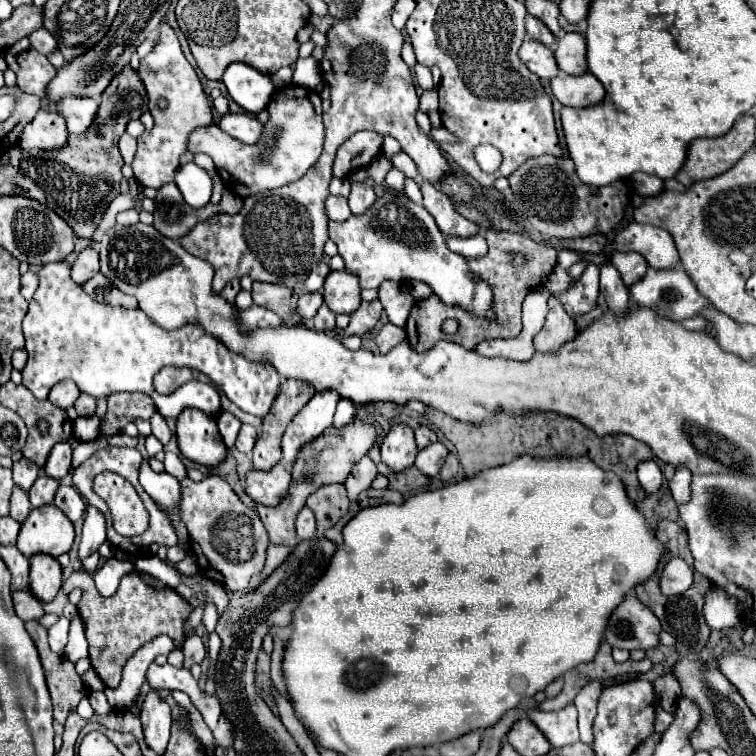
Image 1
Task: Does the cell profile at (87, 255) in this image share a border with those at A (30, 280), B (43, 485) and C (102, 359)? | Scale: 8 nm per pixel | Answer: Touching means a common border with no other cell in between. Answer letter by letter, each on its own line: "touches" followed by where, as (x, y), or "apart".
A: apart
B: apart
C: touches (72, 278)

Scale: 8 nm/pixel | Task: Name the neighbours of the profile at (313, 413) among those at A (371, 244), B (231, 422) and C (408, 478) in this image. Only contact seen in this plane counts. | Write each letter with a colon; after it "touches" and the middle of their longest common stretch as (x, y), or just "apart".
A: apart
B: apart
C: apart

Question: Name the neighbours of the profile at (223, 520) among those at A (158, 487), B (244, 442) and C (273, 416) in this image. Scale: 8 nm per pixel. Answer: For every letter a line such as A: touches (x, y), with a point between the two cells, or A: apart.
A: touches (178, 511)
B: apart
C: apart

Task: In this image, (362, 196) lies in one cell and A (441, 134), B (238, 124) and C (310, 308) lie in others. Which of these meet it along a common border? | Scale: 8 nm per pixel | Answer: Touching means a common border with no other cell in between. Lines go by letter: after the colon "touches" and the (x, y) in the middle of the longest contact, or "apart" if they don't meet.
A: apart
B: apart
C: apart

